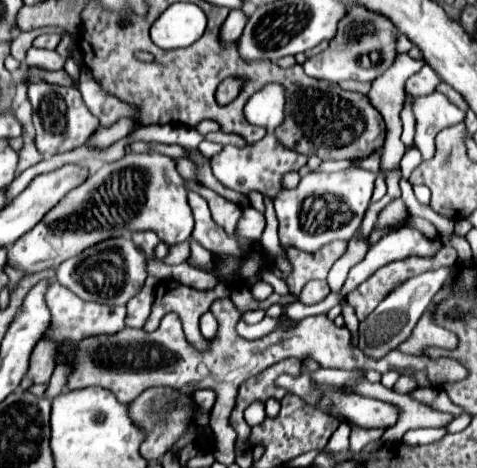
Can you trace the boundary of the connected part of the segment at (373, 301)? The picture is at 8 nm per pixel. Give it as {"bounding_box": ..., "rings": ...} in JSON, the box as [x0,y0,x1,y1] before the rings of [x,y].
{"bounding_box":[346,245,458,321],"rings":[[[442,245],[438,253],[432,257],[406,257],[400,261],[392,261],[390,265],[380,267],[372,277],[368,277],[360,287],[356,287],[352,293],[348,293],[346,301],[356,309],[356,317],[364,321],[368,313],[398,285],[408,281],[408,277],[420,275],[424,271],[434,271],[438,267],[450,267],[456,269],[454,265],[458,263],[458,255],[454,253],[452,247]]]}

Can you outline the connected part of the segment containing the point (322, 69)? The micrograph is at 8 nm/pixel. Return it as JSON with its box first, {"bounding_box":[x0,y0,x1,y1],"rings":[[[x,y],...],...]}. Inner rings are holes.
{"bounding_box":[304,5,396,83],"rings":[[[350,5],[348,15],[342,19],[336,37],[330,41],[328,49],[306,59],[304,71],[310,77],[340,83],[344,79],[374,81],[380,77],[394,61],[396,55],[396,27],[382,15],[366,11],[360,5]]]}

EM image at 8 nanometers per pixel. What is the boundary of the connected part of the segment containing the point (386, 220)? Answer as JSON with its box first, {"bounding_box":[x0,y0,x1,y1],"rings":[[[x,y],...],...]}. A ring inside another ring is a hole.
{"bounding_box":[376,199,408,229],"rings":[[[396,199],[392,201],[378,217],[378,223],[376,223],[376,229],[382,229],[382,227],[396,227],[396,225],[402,225],[404,221],[408,219],[408,211],[406,211],[406,205],[402,203],[402,199]]]}

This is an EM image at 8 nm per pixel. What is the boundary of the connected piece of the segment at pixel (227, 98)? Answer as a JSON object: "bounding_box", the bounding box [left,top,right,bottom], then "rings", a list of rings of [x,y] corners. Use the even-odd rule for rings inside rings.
{"bounding_box":[215,77,244,105],"rings":[[[226,77],[220,85],[218,85],[218,91],[216,91],[215,97],[218,99],[220,105],[226,105],[238,97],[240,89],[244,87],[244,81],[238,79],[238,77]]]}

